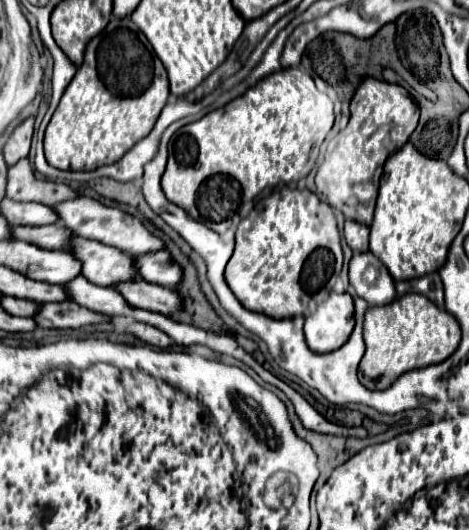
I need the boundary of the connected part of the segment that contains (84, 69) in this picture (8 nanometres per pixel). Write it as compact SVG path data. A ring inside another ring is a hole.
M113 17L109 25L87 43L85 61L77 69L73 81L65 89L61 103L51 117L45 131L45 157L47 163L59 169L93 171L97 167L119 161L139 139L147 137L159 119L161 109L169 99L169 77L155 53L147 49L137 33L137 27L129 17ZM99 67L105 67L105 83L101 81Z

